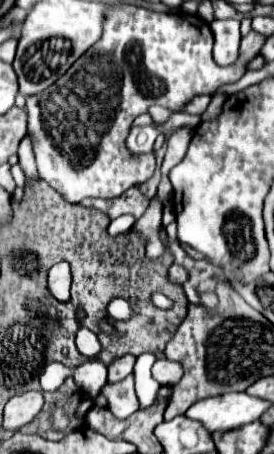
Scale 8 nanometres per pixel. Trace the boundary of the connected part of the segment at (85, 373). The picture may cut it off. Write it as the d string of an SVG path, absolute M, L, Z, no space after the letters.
M94 358L76 368L70 368L70 376L86 394L96 398L100 388L106 384L106 366Z

